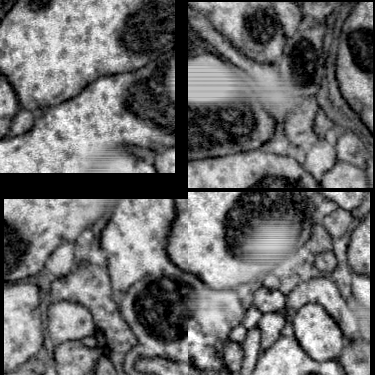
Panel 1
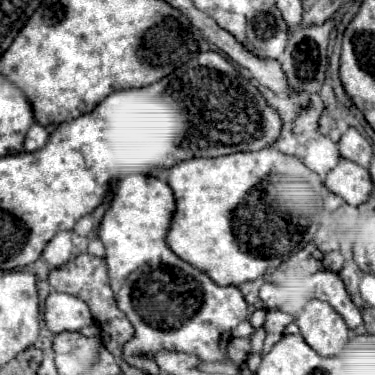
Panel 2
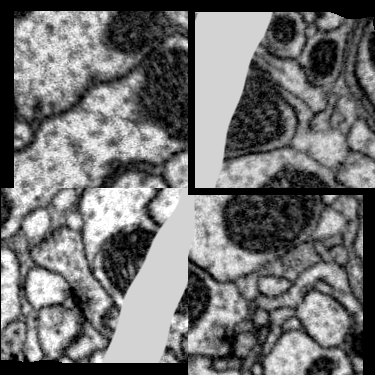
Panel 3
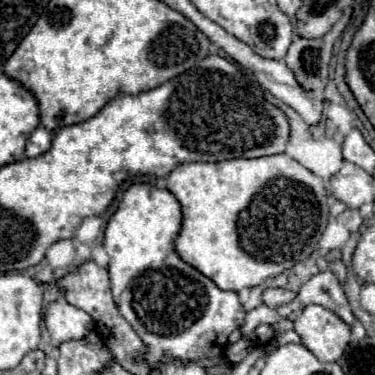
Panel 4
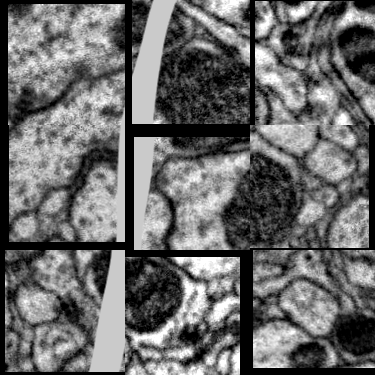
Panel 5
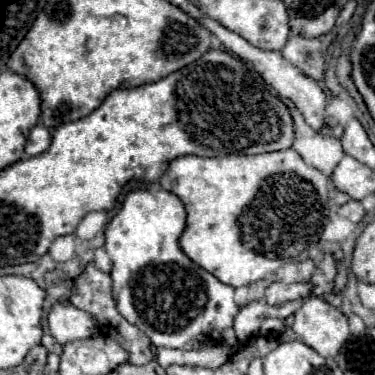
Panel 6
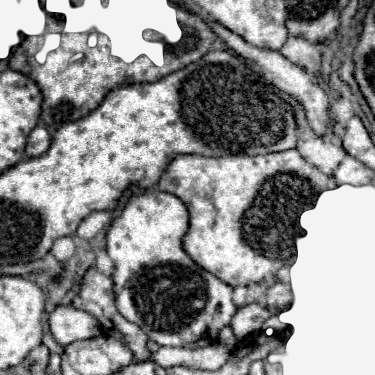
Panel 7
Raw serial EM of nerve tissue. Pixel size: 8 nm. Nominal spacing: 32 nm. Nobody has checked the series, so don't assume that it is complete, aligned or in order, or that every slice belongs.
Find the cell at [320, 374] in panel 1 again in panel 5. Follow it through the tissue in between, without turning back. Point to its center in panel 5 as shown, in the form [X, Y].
[277, 351]

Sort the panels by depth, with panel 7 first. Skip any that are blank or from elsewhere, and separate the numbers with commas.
7, 6, 5, 4, 3, 2, 1

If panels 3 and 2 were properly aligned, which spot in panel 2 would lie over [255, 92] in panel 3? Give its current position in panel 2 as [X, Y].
[236, 89]

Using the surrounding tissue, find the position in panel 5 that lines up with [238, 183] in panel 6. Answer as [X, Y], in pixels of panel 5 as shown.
[221, 181]

